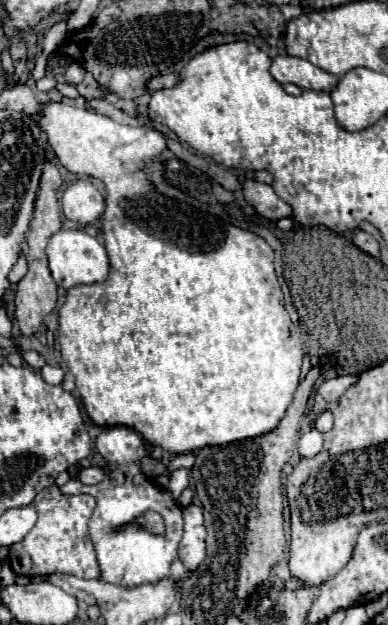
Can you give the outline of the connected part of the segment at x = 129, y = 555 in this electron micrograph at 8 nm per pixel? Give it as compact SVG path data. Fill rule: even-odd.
M122 425L104 429L96 439L96 451L106 461L104 481L90 487L82 483L66 483L60 487L60 491L70 495L88 493L96 499L96 509L88 527L102 569L102 581L122 587L154 583L170 573L170 565L178 557L178 543L182 537L182 507L166 489L144 475L142 459L146 457L146 449L142 437L138 437L138 433L132 429ZM146 511L156 511L162 515L166 523L166 531L162 535L150 533L136 521Z

